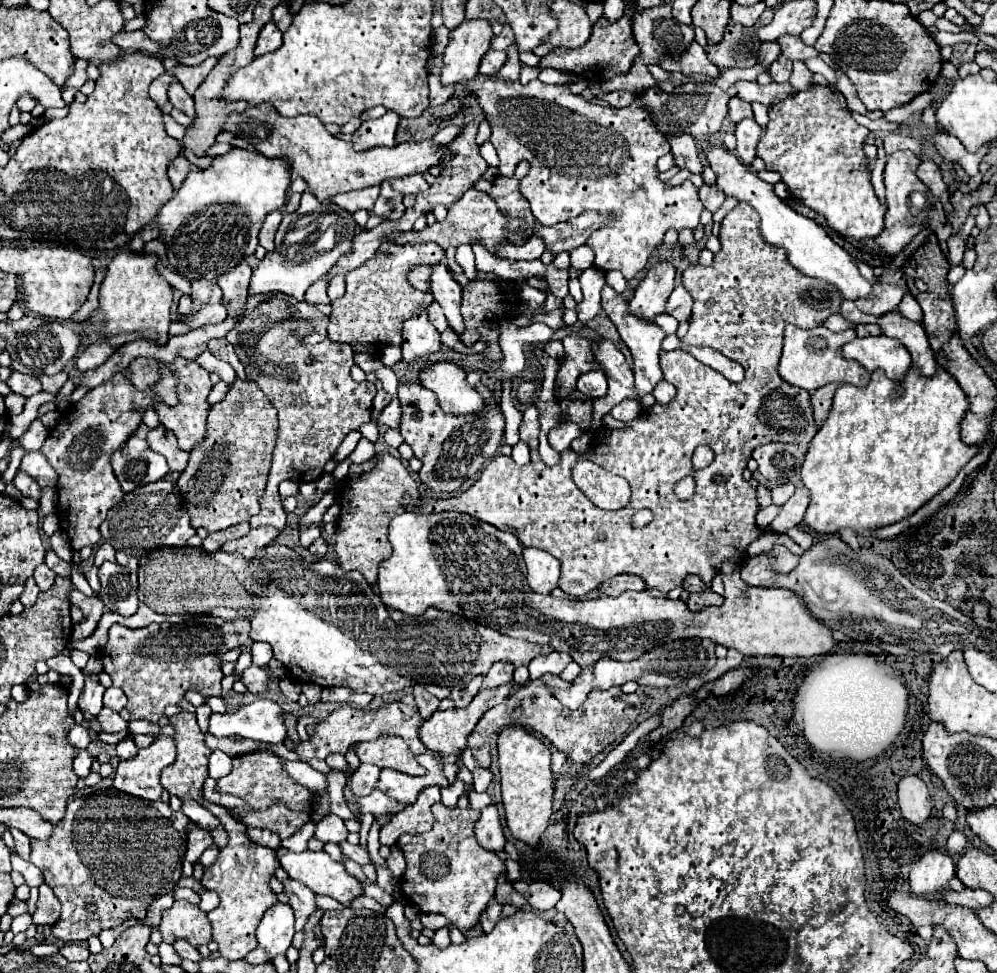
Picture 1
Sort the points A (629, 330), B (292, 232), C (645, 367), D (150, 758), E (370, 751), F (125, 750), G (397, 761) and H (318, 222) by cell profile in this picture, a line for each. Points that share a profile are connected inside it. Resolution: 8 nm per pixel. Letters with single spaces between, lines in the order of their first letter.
A C
B H
D
E G
F

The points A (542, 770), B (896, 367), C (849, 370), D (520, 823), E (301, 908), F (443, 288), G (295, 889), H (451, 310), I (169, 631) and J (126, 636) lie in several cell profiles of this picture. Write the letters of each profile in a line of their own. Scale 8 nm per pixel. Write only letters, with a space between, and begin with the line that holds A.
A D
B
C
E G
F H
I J

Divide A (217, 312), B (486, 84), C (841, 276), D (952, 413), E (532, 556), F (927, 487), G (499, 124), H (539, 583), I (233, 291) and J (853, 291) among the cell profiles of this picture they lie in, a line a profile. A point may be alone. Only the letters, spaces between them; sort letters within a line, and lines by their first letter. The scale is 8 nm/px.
A
B G
C J
D F
E H
I

